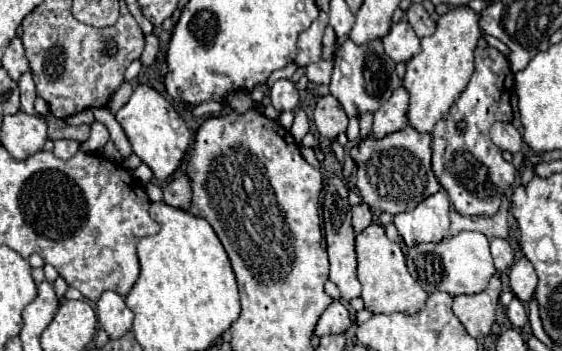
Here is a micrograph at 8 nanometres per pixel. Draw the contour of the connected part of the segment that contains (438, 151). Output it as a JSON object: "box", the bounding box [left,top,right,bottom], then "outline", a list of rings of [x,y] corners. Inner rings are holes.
{"box":[433,47,515,215],"outline":[[[493,47],[475,49],[475,73],[469,85],[459,95],[459,99],[453,103],[449,113],[433,129],[433,173],[437,181],[441,183],[441,187],[447,189],[453,201],[453,207],[461,215],[495,215],[501,205],[505,189],[515,179],[515,167],[501,157],[501,149],[493,145],[489,137],[491,125],[495,121],[503,121],[503,123],[513,121],[513,109],[509,103],[511,91],[513,91],[513,73],[511,73],[507,57]]]}

